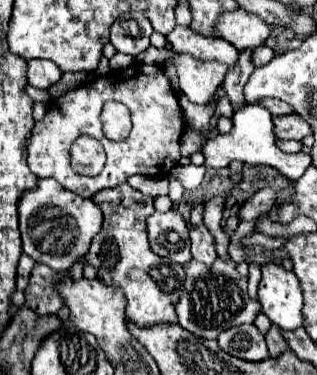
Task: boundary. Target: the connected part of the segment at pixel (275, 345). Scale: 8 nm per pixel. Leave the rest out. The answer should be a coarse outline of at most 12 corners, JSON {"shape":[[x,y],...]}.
{"shape":[[273,325],[267,333],[269,357],[289,349],[279,329]]}

